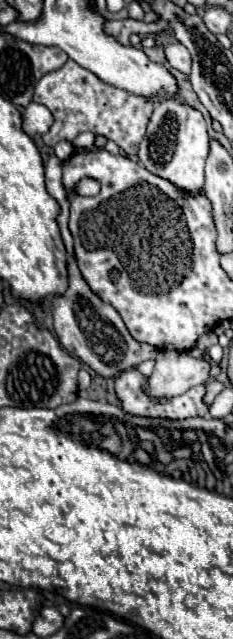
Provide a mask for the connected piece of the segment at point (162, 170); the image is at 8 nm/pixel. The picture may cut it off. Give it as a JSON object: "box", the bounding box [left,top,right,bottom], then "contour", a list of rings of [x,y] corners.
{"box":[139,98,209,192],"contour":[[[175,98],[157,102],[143,142],[139,146],[139,162],[153,174],[177,184],[181,190],[199,192],[203,188],[203,166],[209,152],[207,122],[199,110]]]}

